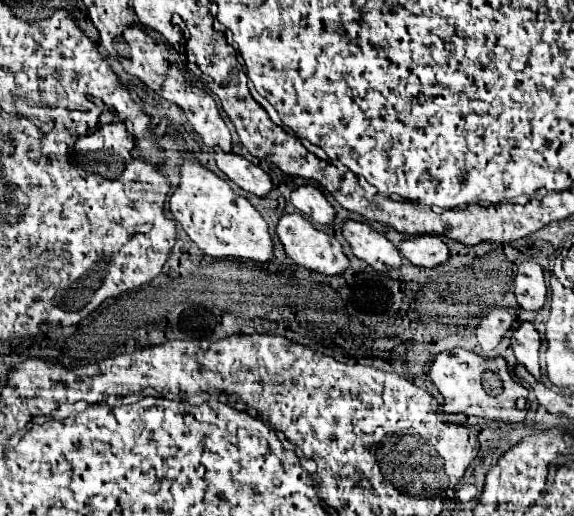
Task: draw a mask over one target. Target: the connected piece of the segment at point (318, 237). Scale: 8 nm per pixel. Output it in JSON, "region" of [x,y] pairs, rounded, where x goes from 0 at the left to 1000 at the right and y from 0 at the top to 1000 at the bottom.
{"region":[[[497,415],[483,434],[483,457],[497,481],[497,492],[521,516],[566,535],[591,535],[601,531],[608,519],[608,504],[598,488],[594,469],[584,457],[573,457],[570,450],[559,450],[545,442],[524,415]]]}

